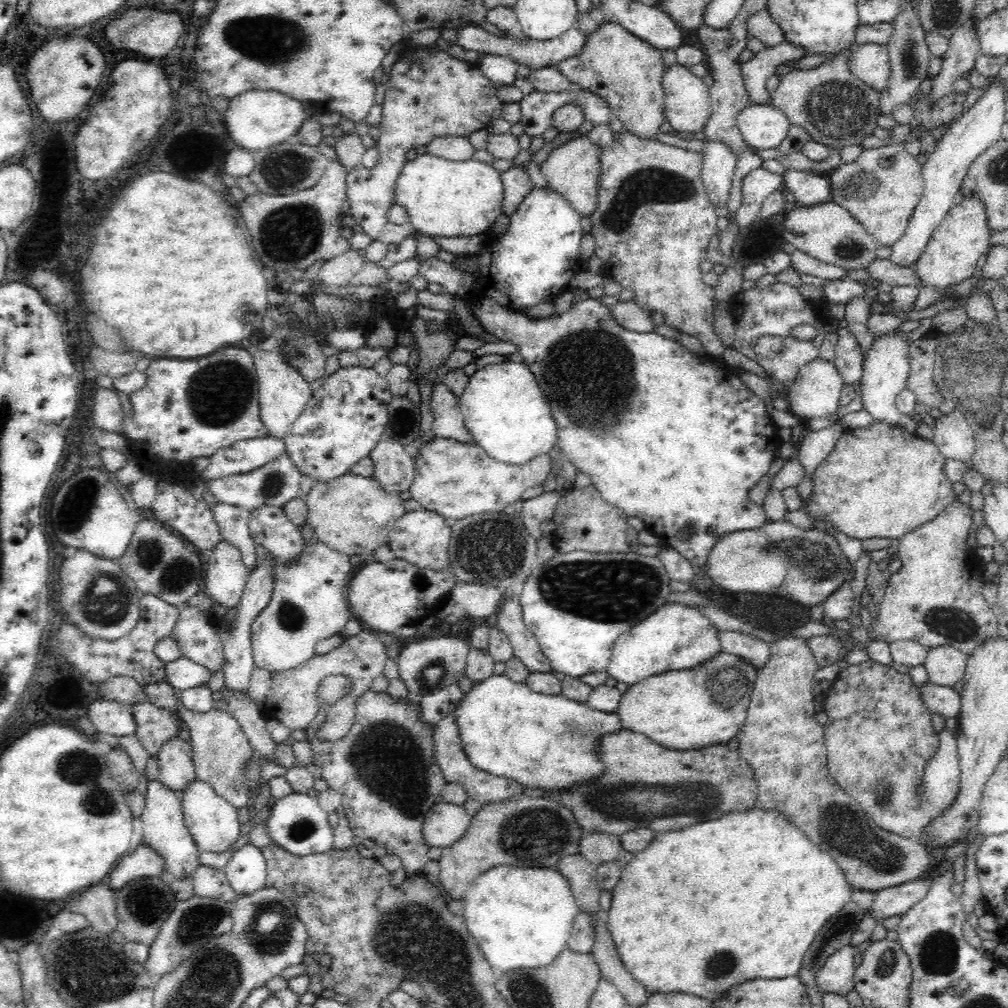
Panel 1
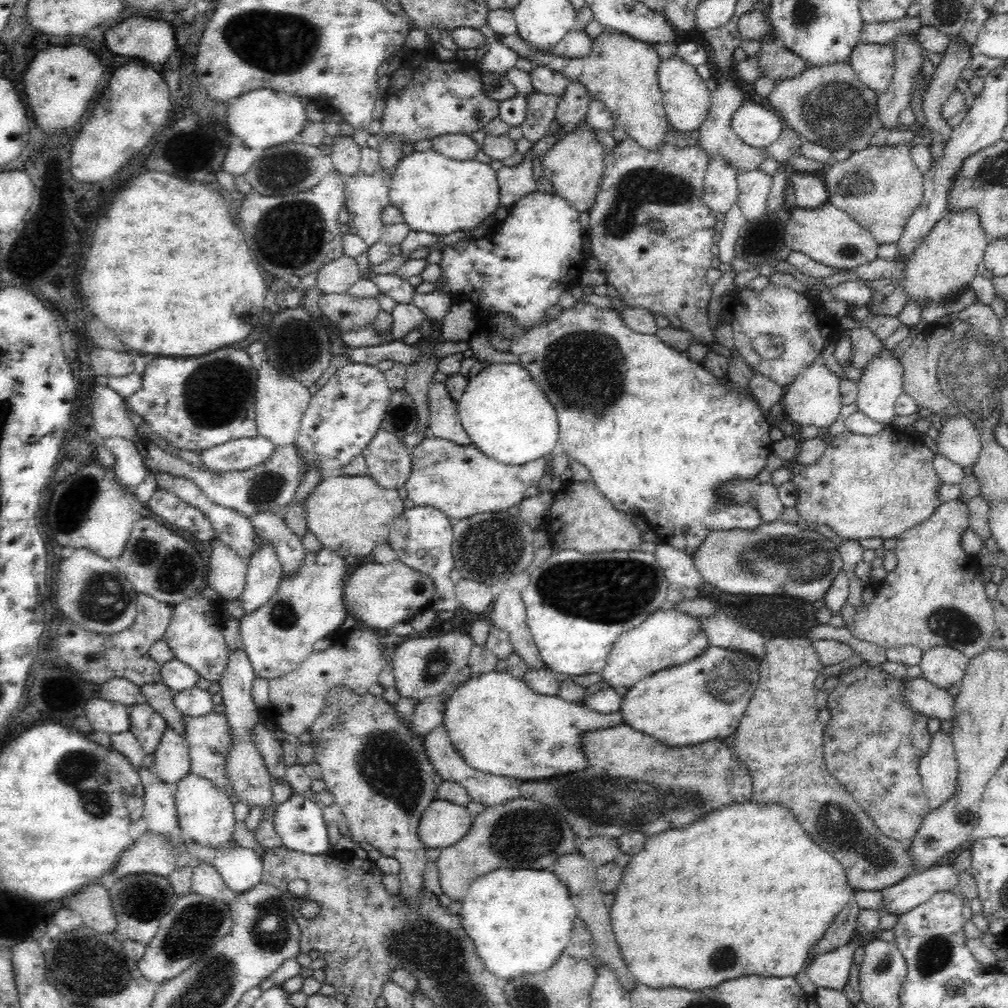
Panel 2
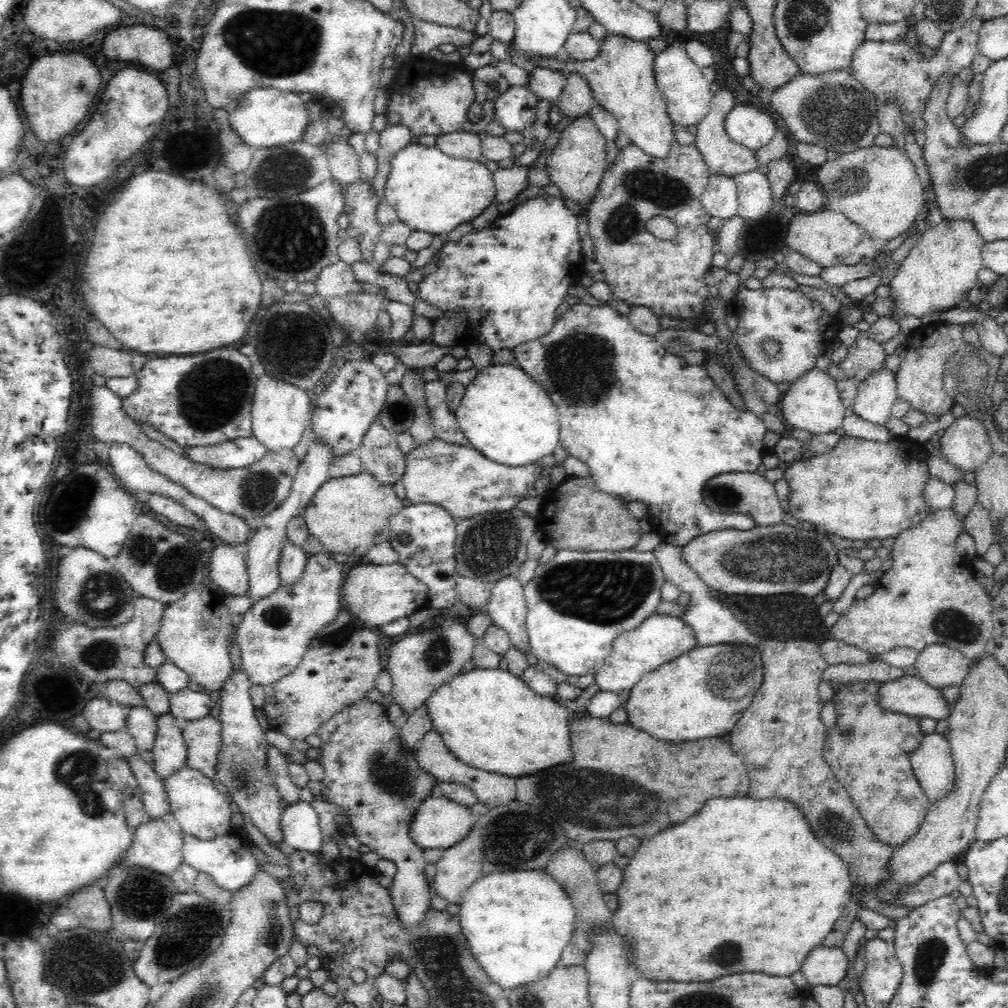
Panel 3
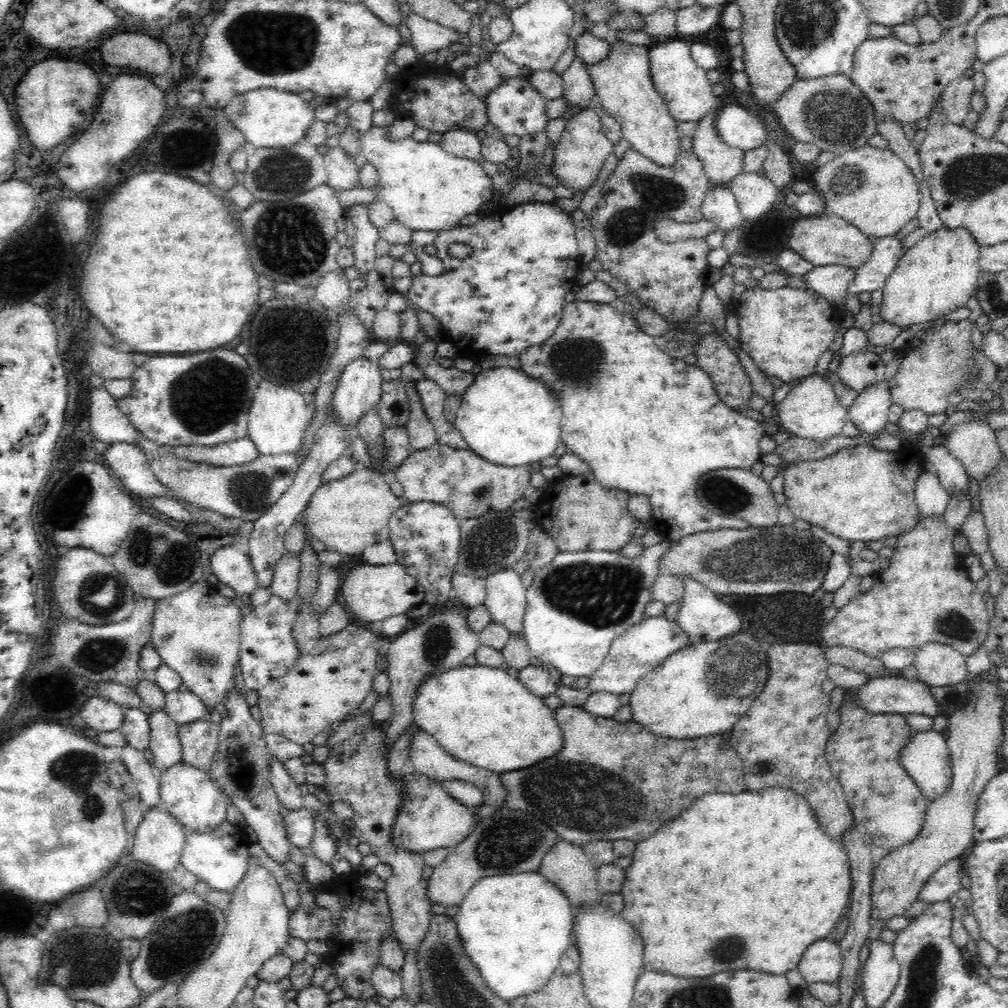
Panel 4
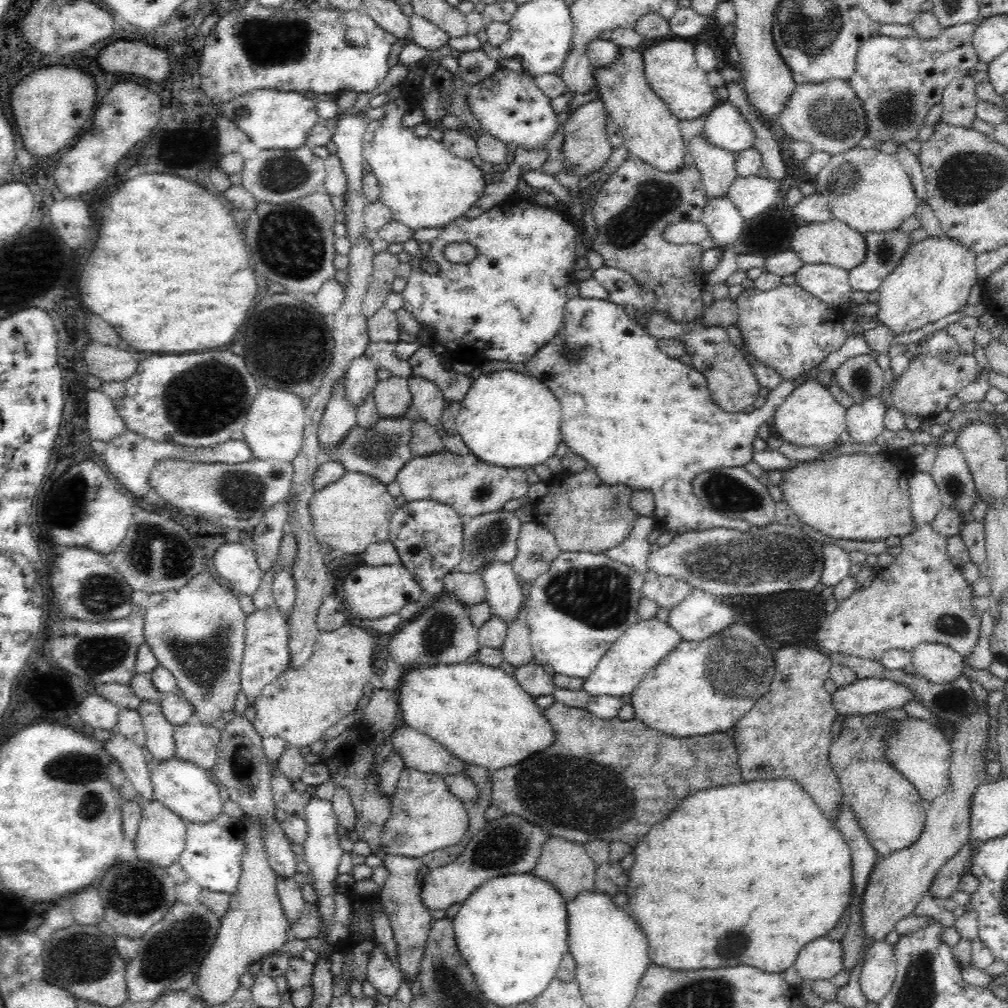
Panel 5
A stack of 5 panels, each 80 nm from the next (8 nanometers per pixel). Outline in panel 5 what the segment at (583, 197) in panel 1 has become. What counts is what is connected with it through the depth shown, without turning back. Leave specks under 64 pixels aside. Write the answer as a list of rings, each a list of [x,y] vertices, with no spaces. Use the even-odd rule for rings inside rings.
[[[596,98],[591,102],[582,104],[569,114],[563,123],[563,147],[565,164],[574,168],[578,174],[586,176],[594,170],[598,170],[608,160],[613,148],[607,137],[607,120],[609,114],[606,112],[604,102]]]

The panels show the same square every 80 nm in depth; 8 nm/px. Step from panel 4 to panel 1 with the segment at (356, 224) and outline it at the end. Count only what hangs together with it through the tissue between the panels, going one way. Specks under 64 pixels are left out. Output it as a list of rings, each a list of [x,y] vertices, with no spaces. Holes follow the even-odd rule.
[[[408,33],[395,50],[392,56],[393,63],[389,66],[390,78],[386,83],[385,99],[381,104],[381,121],[378,124],[380,134],[375,146],[379,151],[379,162],[371,170],[361,164],[355,166],[346,178],[346,200],[349,203],[349,214],[353,218],[354,224],[361,226],[366,236],[370,236],[372,240],[378,240],[383,226],[387,223],[386,212],[394,204],[396,178],[406,162],[404,153],[407,150],[412,150],[422,144],[427,145],[433,138],[440,136],[468,137],[471,132],[487,128],[490,120],[501,117],[503,102],[497,98],[493,82],[486,78],[477,66],[464,59],[456,59],[435,45],[431,48],[419,45],[409,46],[407,37]],[[400,50],[404,51],[402,58],[395,58],[395,54]]]

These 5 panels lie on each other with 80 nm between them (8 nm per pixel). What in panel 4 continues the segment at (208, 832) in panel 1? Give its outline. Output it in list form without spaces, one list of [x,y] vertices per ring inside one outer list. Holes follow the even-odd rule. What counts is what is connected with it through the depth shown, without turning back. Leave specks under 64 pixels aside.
[[[182,760],[162,771],[160,778],[157,779],[160,784],[159,796],[161,805],[170,815],[175,816],[177,821],[185,827],[187,831],[214,831],[226,819],[226,811],[229,806],[224,801],[223,791],[216,786],[216,782],[209,776],[207,771],[199,770],[194,766],[184,763]]]

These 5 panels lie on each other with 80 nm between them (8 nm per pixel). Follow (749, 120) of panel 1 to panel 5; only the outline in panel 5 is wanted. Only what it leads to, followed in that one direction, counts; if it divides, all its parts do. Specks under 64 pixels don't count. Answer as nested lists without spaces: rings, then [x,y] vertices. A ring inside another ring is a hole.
[[[719,102],[703,119],[700,133],[712,146],[733,153],[752,147],[752,127],[730,103]]]

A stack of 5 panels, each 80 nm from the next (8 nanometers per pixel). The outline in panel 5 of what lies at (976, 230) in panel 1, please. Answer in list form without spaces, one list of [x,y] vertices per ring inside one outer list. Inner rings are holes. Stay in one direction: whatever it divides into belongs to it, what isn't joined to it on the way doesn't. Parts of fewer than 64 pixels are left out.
[[[928,237],[917,244],[912,244],[908,252],[902,258],[901,263],[882,281],[878,294],[878,325],[886,326],[895,338],[923,326],[945,318],[946,316],[962,310],[972,286],[977,283],[976,278],[976,255],[966,249],[964,245],[946,237]]]

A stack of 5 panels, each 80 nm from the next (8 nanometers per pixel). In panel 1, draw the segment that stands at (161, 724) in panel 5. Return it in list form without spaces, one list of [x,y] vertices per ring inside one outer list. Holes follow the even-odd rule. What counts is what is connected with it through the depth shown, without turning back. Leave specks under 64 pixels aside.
[[[176,736],[164,742],[156,752],[159,765],[158,780],[176,794],[197,780],[190,748],[190,742]]]

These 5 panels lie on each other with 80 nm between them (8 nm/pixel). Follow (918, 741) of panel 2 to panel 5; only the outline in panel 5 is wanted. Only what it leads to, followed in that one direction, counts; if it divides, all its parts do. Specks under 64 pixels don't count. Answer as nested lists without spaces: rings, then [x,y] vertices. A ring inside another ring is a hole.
[[[879,713],[872,714],[863,714],[863,715],[850,715],[845,718],[842,718],[843,727],[841,728],[842,732],[832,741],[832,744],[829,748],[829,761],[832,764],[832,769],[834,769],[834,773],[836,773],[837,778],[839,779],[841,790],[843,793],[844,803],[850,805],[850,809],[857,816],[858,822],[860,823],[860,827],[862,831],[865,833],[867,840],[870,842],[870,845],[874,847],[876,854],[879,858],[888,856],[894,852],[898,852],[898,850],[904,850],[915,844],[922,832],[925,828],[925,819],[926,819],[926,804],[923,799],[919,796],[916,788],[906,779],[902,774],[899,774],[891,765],[888,763],[888,759],[886,759],[886,755],[882,754],[884,752],[884,734],[886,734],[886,726],[889,732],[892,732],[892,728],[894,725],[888,725],[888,718]]]

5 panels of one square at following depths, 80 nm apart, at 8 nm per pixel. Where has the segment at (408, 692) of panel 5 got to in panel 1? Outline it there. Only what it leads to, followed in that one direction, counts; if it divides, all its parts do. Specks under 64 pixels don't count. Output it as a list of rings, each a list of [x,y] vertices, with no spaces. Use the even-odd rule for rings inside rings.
[[[504,673],[492,674],[482,682],[472,684],[471,689],[462,693],[456,710],[452,712],[458,727],[458,739],[464,746],[464,753],[475,768],[489,774],[513,779],[524,790],[564,790],[582,786],[586,780],[599,778],[604,772],[598,759],[598,738],[602,734],[618,732],[623,726],[617,712],[604,712],[590,708],[586,703],[564,698],[561,694],[552,696],[530,690],[524,682],[514,682]]]

